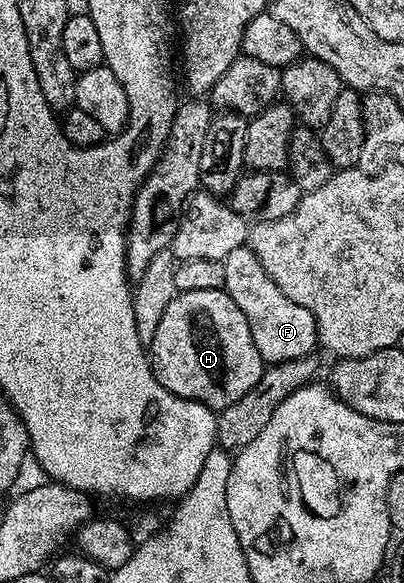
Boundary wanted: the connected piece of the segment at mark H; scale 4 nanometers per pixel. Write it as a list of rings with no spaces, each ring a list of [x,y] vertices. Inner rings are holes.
[[[223,288],[207,292],[178,292],[174,296],[151,343],[151,365],[153,375],[159,384],[163,384],[163,388],[167,388],[167,392],[201,402],[214,412],[225,410],[235,404],[235,400],[247,396],[247,392],[259,384],[261,375],[267,369],[267,364],[259,356],[259,348],[255,348],[255,340],[251,338],[247,316],[243,316],[239,304],[235,304],[235,300],[231,300]]]

